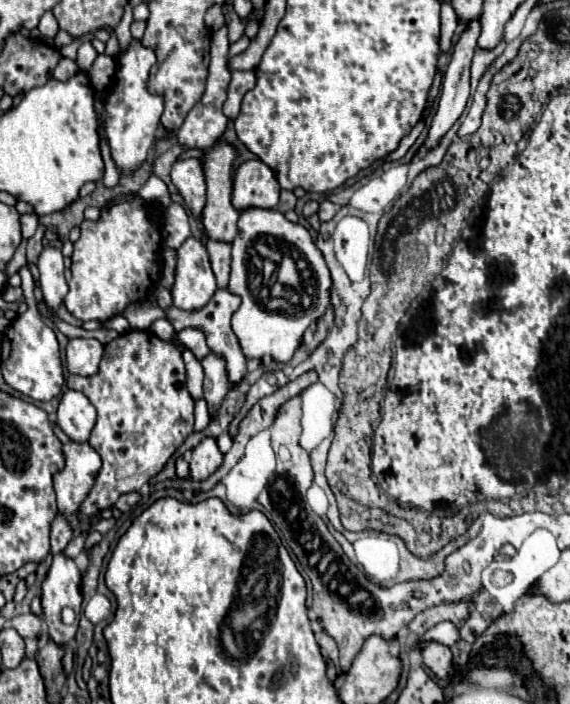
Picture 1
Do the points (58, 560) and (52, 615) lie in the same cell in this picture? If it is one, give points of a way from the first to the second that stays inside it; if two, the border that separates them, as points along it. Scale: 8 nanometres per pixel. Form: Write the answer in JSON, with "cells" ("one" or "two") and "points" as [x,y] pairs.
{"cells":"one","points":[[57,599]]}

